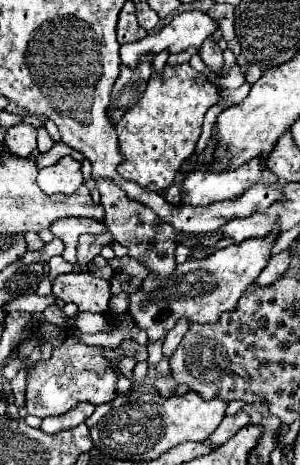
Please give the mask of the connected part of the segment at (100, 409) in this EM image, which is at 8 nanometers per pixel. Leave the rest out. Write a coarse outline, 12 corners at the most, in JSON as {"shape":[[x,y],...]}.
{"shape":[[111,403],[96,406],[85,421],[92,428],[111,411]]}

